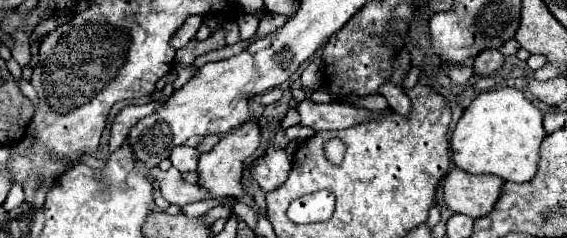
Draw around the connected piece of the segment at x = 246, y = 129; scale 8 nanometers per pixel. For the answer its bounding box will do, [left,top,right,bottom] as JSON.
[199,120,261,198]

